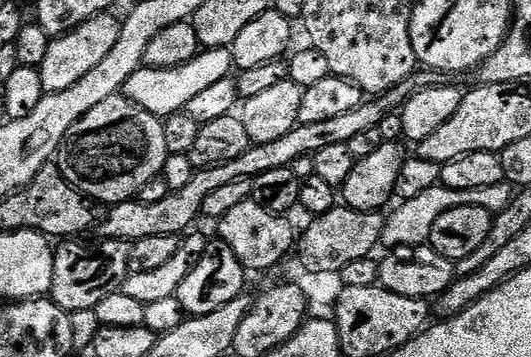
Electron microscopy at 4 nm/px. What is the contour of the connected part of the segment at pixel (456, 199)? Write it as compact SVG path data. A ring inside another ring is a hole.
M506 182L492 184L492 188L472 188L471 190L453 190L441 184L433 186L428 188L428 192L420 192L420 196L412 196L412 200L399 201L398 207L395 205L389 211L384 224L381 245L386 246L386 248L427 245L432 232L432 224L436 224L436 220L440 220L440 216L444 216L444 212L457 206L479 206L488 211L489 214L495 215L510 203L511 197L512 190Z

